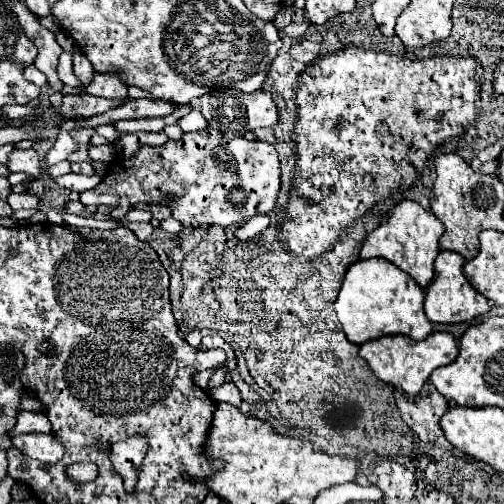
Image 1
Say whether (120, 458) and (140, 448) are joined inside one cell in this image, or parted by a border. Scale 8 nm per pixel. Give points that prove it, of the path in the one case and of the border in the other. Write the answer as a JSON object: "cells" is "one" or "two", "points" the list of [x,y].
{"cells":"one","points":[[126,452]]}

